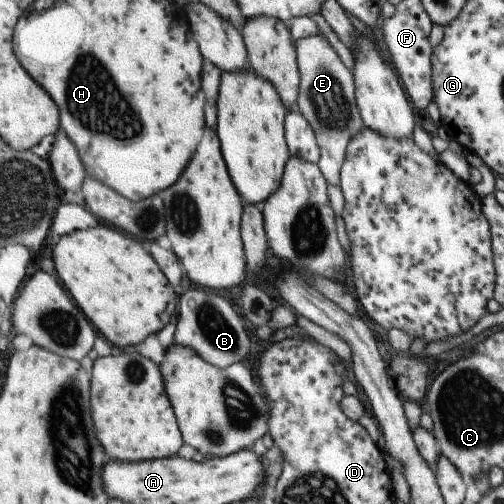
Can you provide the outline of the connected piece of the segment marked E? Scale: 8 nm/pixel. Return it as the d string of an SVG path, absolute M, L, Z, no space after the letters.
M323 35L306 36L297 40L295 44L300 66L300 93L297 105L315 135L318 146L316 163L326 179L337 185L348 140L364 126L354 99L352 74L339 61L339 57Z

